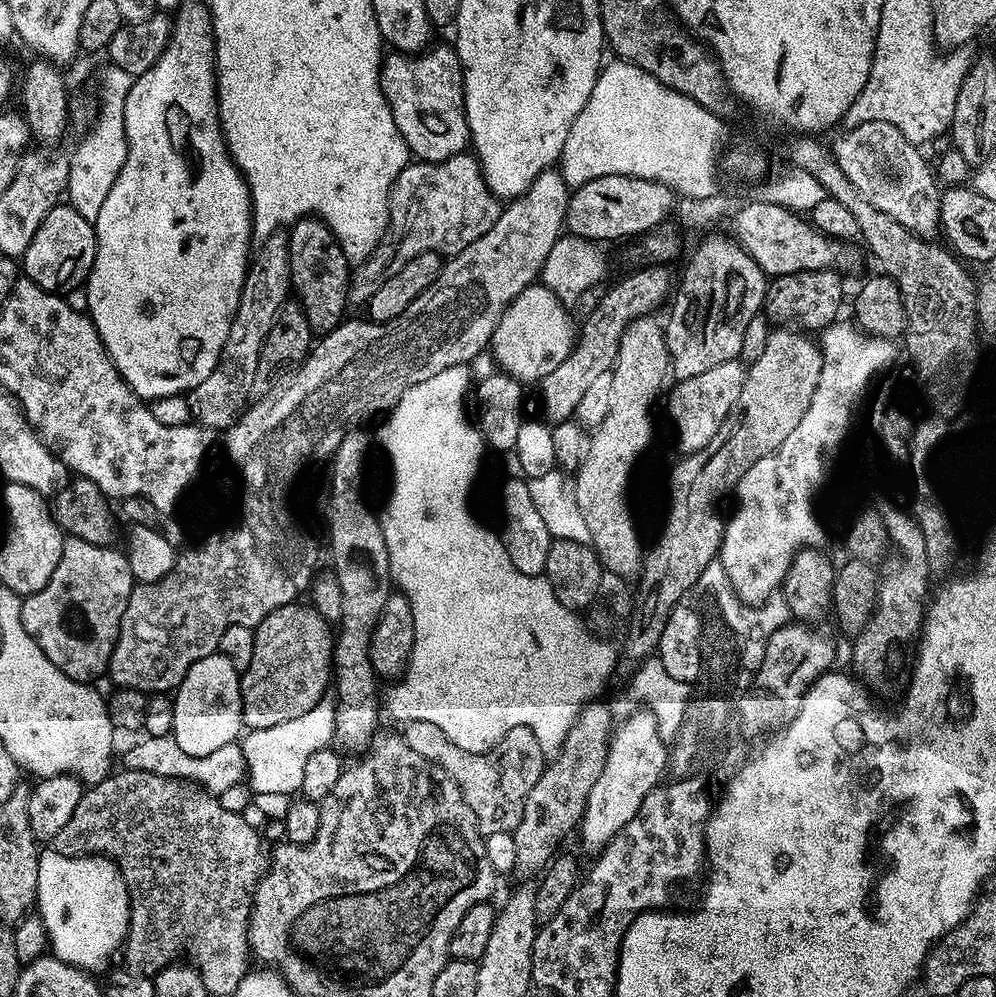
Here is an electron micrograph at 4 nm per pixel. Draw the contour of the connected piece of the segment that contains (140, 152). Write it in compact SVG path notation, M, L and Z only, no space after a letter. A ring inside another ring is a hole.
M184 2L175 9L172 22L172 39L169 40L166 50L162 50L158 62L154 62L154 66L150 66L150 70L146 70L146 74L142 74L133 79L130 90L126 94L126 102L124 103L124 133L126 134L126 142L128 143L126 162L122 162L122 170L118 174L118 178L113 186L110 187L110 194L106 195L106 200L102 204L102 208L98 212L94 223L96 230L96 257L94 258L94 266L88 271L86 281L86 289L88 292L87 315L92 317L92 324L98 330L100 340L104 343L104 348L107 350L108 356L112 360L112 365L116 367L120 377L127 382L134 395L139 396L141 401L151 402L160 396L178 396L191 393L193 388L201 387L204 383L204 379L210 374L210 370L214 370L214 366L220 357L222 346L226 342L228 335L233 331L232 319L235 318L236 311L242 307L240 291L244 289L244 279L248 273L248 265L250 263L250 249L254 244L252 234L252 199L248 193L248 181L244 179L244 175L240 173L239 168L237 168L235 162L232 161L232 156L228 153L228 145L224 142L224 131L220 129L220 108L216 105L216 64L214 61L214 41L212 39L212 16L208 12L207 3L187 4L187 2Z

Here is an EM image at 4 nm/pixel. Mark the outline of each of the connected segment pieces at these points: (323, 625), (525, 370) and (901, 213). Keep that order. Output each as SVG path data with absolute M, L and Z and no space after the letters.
M293 602L286 606L278 606L262 622L257 624L254 629L254 655L250 657L250 666L240 673L240 697L242 698L242 718L244 719L244 728L251 730L254 728L265 728L266 726L278 726L278 722L290 722L290 718L299 718L301 714L306 714L306 710L311 710L313 706L318 706L318 702L325 699L327 690L330 688L330 681L334 676L334 628L333 625L318 610L313 608L311 603Z
M543 282L532 283L529 288L522 290L522 294L518 294L518 298L510 302L494 330L490 353L495 363L521 382L539 382L543 376L550 374L550 370L562 366L562 362L566 362L566 358L572 355L578 339L577 321L572 321L572 316L568 312L571 312L569 305L559 300Z
M862 122L862 126L841 131L841 136L834 144L834 155L836 165L854 182L854 190L870 202L877 210L882 210L882 214L890 214L894 222L902 222L906 230L915 232L918 236L925 238L935 237L940 228L940 198L941 189L938 187L938 177L931 163L924 161L924 156L917 145L909 142L908 139L900 133L898 126L890 126L890 122Z

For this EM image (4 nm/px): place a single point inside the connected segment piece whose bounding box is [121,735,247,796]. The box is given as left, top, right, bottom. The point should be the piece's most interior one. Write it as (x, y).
(215, 772)

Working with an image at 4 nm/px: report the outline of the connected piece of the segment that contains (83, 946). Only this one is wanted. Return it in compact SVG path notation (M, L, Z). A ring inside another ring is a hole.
M53 850L41 851L40 861L38 862L38 886L36 887L36 903L34 905L35 911L42 918L42 922L48 931L48 947L51 955L57 956L62 962L66 962L70 966L80 968L83 972L89 974L97 974L112 960L112 955L121 951L124 939L128 932L128 918L129 918L130 900L128 898L128 887L124 881L124 875L121 874L120 868L109 860L107 856L93 856L91 854L86 856L66 857L65 854L56 853Z

